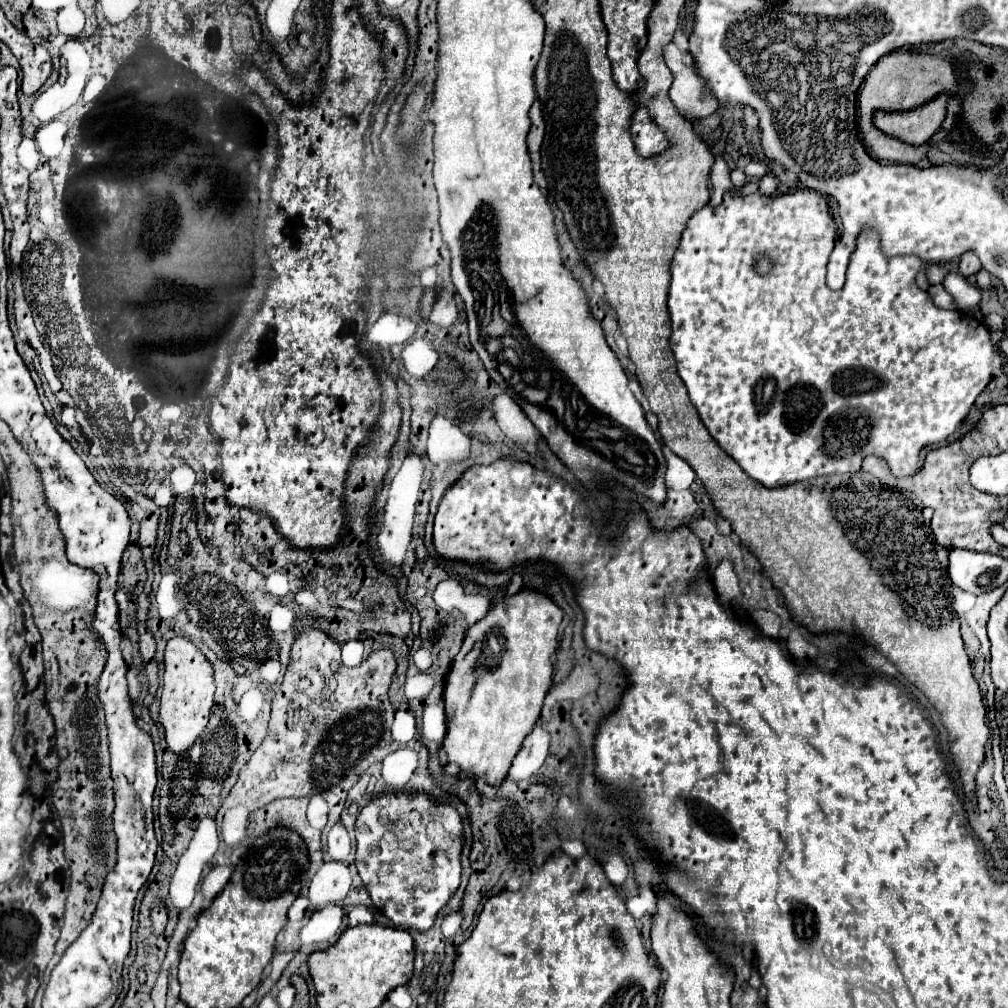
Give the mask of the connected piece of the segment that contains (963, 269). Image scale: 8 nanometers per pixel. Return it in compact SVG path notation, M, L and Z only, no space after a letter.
M966 252L962 258L960 258L960 274L962 276L972 276L972 274L976 274L982 266L980 266L980 260L978 260L978 256L974 254L974 252Z

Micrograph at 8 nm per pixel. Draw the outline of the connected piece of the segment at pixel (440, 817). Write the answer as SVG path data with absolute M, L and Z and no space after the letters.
M382 792L376 794L356 820L356 868L374 906L398 928L426 932L436 914L448 904L460 886L460 854L464 846L464 824L460 812L450 802L440 802L426 792Z

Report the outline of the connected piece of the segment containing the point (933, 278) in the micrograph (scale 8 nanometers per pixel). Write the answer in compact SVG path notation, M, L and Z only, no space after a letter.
M930 264L926 276L928 276L930 284L942 284L944 278L948 276L948 270L944 266L940 266L940 264Z

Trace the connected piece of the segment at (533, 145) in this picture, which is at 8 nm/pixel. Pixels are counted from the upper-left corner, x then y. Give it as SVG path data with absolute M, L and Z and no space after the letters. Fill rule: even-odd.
M530 110L530 132L528 132L528 138L526 138L526 144L528 144L528 150L530 152L536 152L542 144L542 138L544 138L544 118L540 114L540 110ZM538 112L538 114L536 114Z

